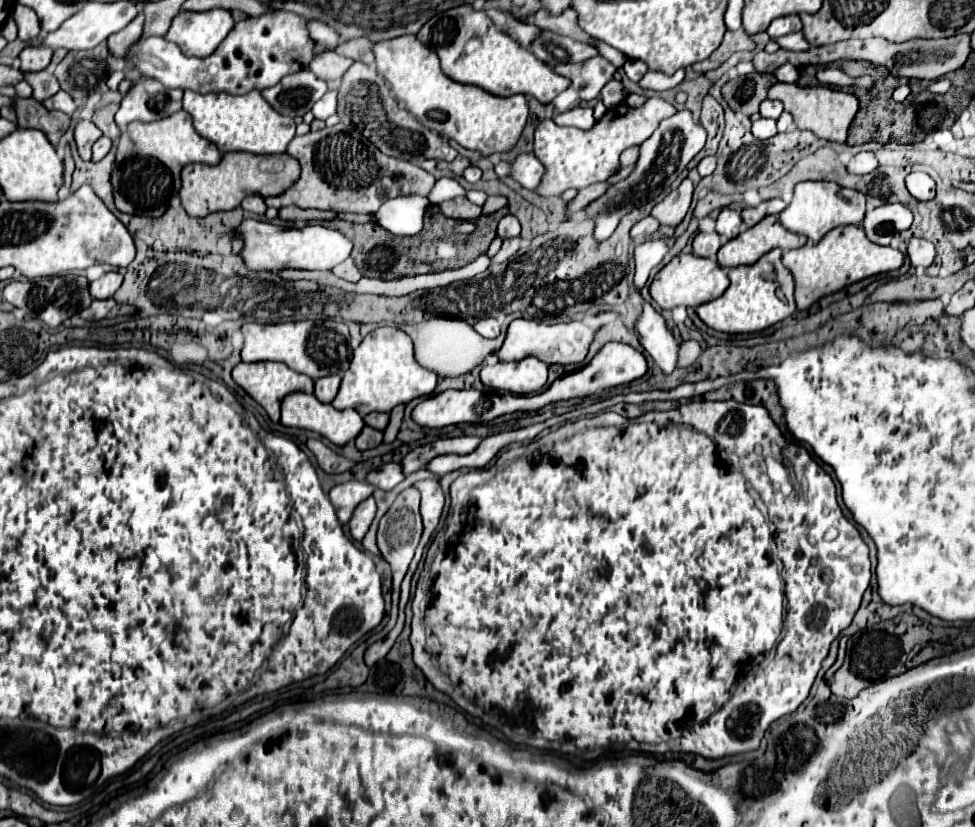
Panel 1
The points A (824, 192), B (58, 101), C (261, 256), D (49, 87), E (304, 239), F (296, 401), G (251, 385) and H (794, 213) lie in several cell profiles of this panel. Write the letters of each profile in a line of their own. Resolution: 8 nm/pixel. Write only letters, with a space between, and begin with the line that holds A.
A H
B
C E
D
F
G

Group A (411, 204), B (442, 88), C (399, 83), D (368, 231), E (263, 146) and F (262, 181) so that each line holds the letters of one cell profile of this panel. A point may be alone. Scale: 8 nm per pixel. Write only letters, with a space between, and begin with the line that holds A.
A
B C
D
E
F

